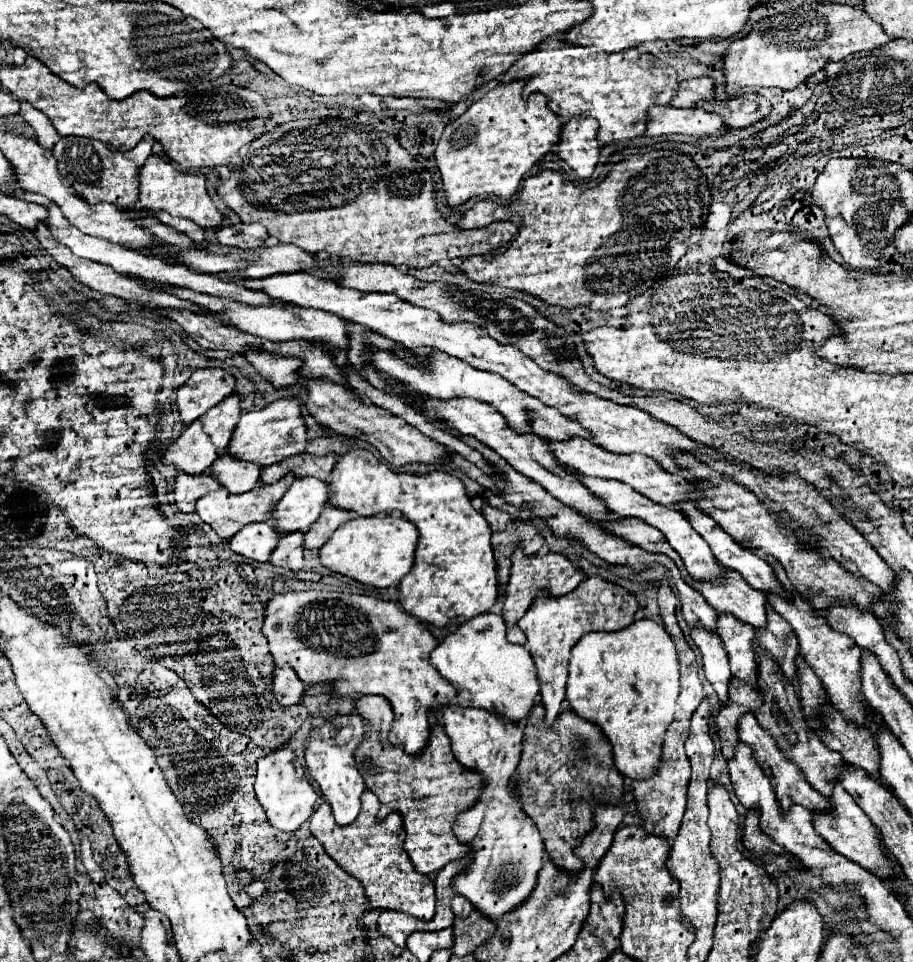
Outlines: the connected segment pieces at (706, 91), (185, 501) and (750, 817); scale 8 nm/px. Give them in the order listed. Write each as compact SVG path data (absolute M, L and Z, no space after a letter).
M695 77L679 83L677 95L671 99L673 107L695 107L699 99L713 99L713 79Z
M187 473L177 475L175 483L175 503L181 511L191 513L195 511L195 503L199 497L203 497L209 491L217 491L221 485L215 483L215 477L201 473L195 477L187 477Z
M747 811L745 829L743 829L743 845L745 845L749 851L753 851L755 855L763 855L765 851L787 853L783 847L779 847L777 843L773 843L773 839L767 837L767 835L759 829L759 813L757 813L757 811Z

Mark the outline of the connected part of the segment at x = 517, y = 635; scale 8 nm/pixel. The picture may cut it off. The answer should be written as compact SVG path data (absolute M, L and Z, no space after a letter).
M517 549L511 555L511 577L509 577L509 585L507 585L507 593L505 593L505 605L503 605L503 619L507 625L507 639L511 643L519 643L525 645L525 637L523 631L519 631L517 621L525 615L525 611L529 609L537 589L549 589L551 595L565 595L569 591L573 591L583 579L585 573L583 569L577 569L567 557L563 557L561 553L547 553L547 555L531 555L527 557L523 553L523 549Z

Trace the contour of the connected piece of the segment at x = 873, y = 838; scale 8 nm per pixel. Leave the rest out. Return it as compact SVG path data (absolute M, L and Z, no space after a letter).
M839 781L833 783L833 793L829 797L831 801L831 809L827 811L813 811L813 827L815 831L843 857L859 863L861 867L869 869L871 873L875 873L881 879L887 879L891 873L891 861L887 861L885 851L881 849L881 837L877 827L869 821L869 817L859 809L859 805L855 805L853 797L839 785Z

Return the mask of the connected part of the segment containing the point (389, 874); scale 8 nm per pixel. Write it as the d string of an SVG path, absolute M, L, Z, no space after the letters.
M323 803L311 815L309 829L325 847L325 851L339 863L339 867L343 867L351 877L363 883L371 907L393 909L429 921L435 913L435 887L429 875L421 875L415 871L409 855L405 853L402 821L403 818L399 814L388 815L387 819L379 821L373 811L361 811L351 825L339 827L337 837L333 837L331 807Z

